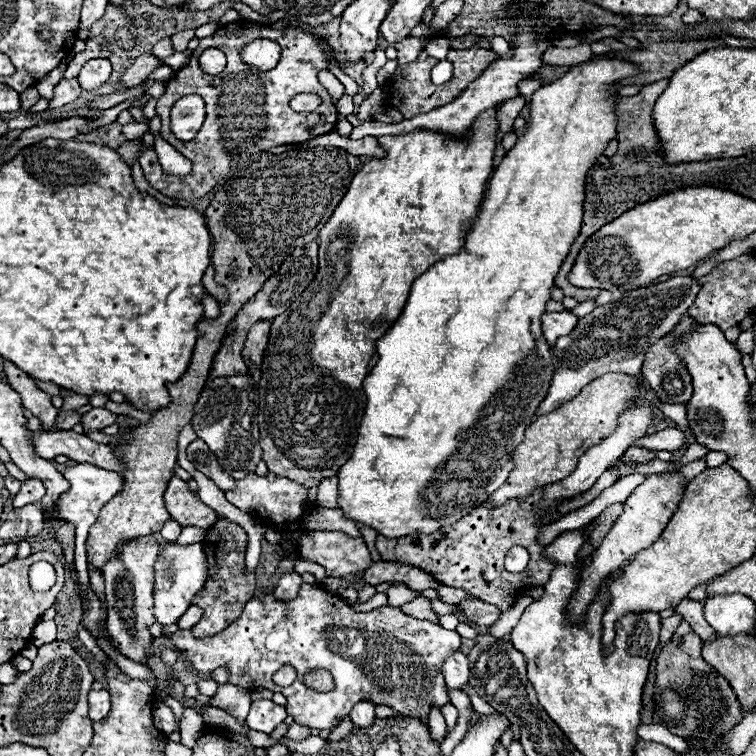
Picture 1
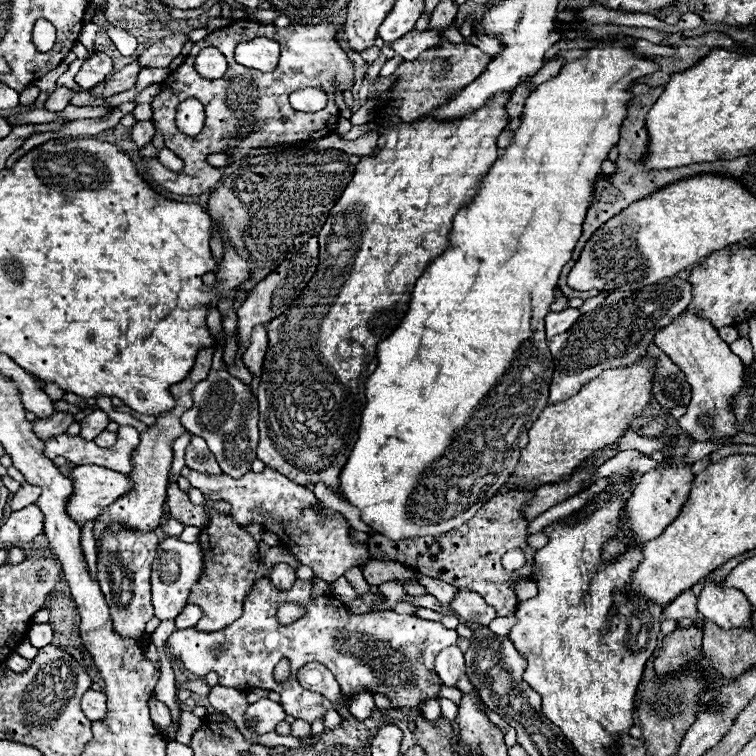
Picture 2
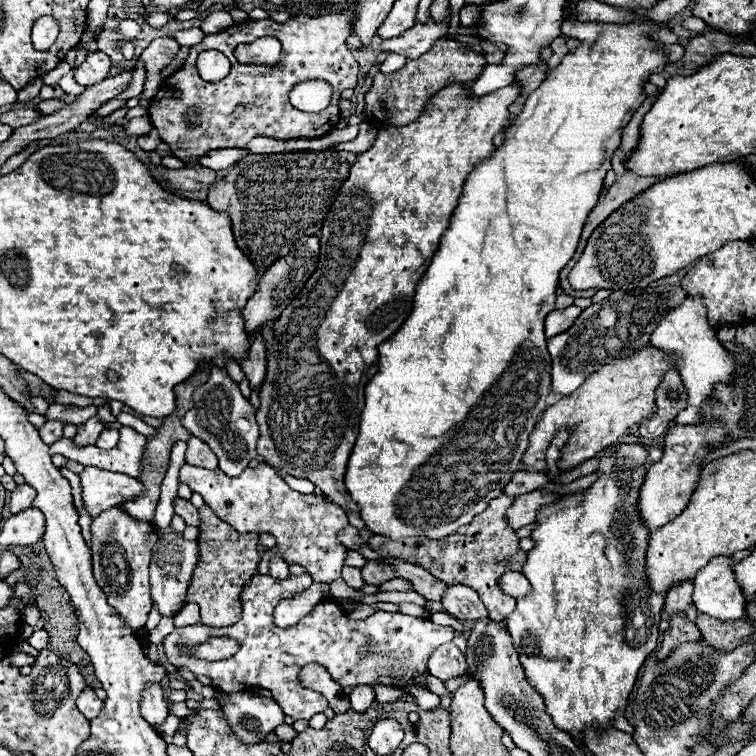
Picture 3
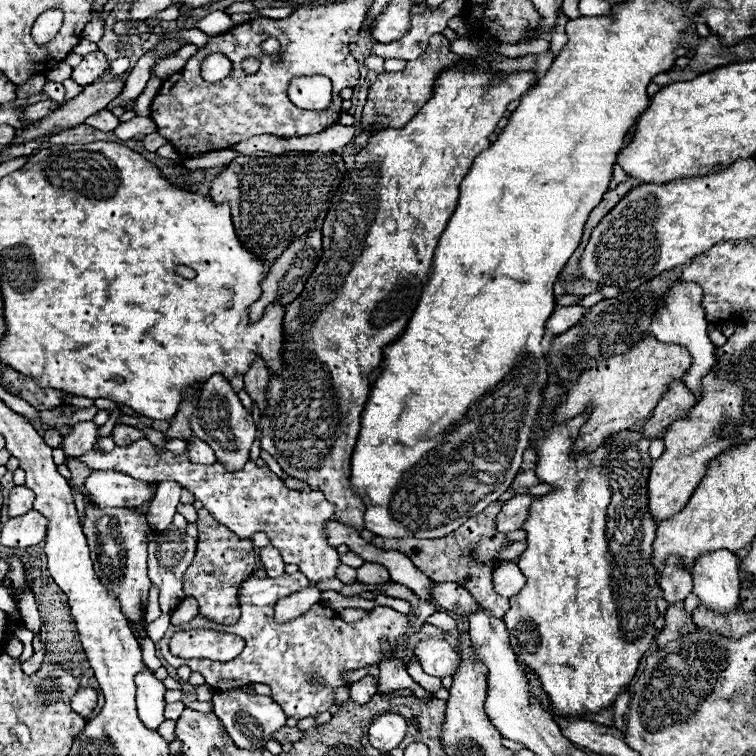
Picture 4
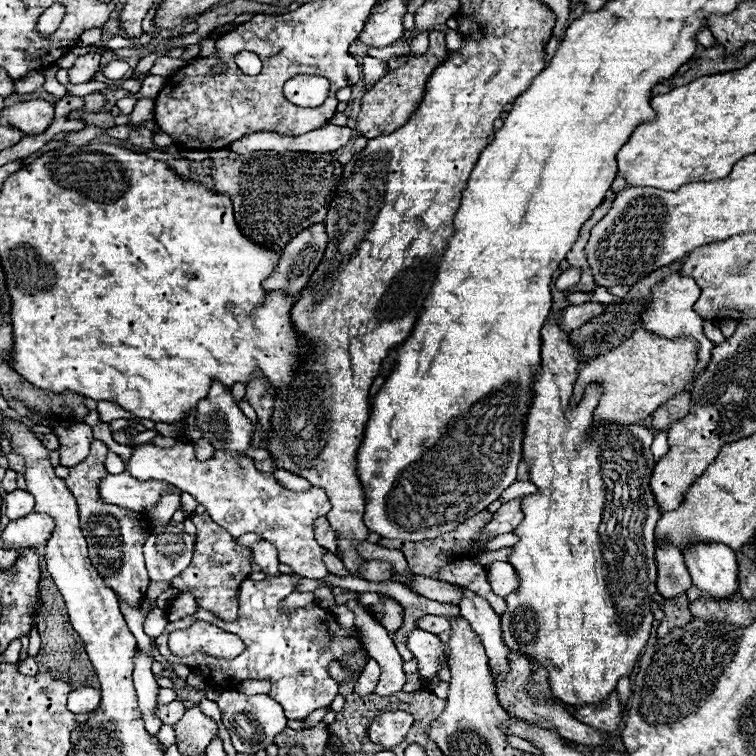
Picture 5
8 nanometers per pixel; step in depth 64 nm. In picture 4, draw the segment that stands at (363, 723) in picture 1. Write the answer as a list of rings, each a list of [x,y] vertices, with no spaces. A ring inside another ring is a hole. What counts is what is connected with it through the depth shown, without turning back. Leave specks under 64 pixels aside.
[[[366,674],[362,680],[350,684],[350,698],[358,704],[366,704],[376,694],[376,678],[372,674]]]

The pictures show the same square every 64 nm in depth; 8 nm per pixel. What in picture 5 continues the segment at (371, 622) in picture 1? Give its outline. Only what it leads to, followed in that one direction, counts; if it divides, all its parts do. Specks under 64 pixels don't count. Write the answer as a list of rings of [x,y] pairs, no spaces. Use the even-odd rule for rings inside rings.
[[[274,576],[264,578],[260,582],[244,580],[240,586],[240,612],[232,622],[218,620],[210,610],[198,608],[192,616],[194,620],[210,622],[224,632],[236,634],[244,642],[242,654],[232,660],[214,658],[208,654],[190,654],[190,656],[174,656],[168,650],[168,638],[156,638],[156,650],[170,664],[186,664],[194,670],[200,670],[210,684],[226,688],[228,684],[240,684],[244,680],[268,680],[272,684],[268,696],[282,704],[286,718],[306,718],[316,708],[330,706],[334,696],[338,694],[338,682],[328,676],[328,662],[340,660],[344,654],[354,652],[356,648],[364,648],[362,636],[358,628],[340,626],[334,616],[318,606],[304,606],[292,612],[282,612],[280,602],[294,590],[298,576]]]

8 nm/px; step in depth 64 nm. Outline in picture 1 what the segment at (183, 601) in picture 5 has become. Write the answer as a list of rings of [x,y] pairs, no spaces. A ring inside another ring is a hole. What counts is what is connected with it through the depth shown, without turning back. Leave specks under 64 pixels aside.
[[[190,606],[186,612],[184,612],[184,616],[180,616],[180,620],[176,622],[178,624],[178,628],[192,628],[192,624],[196,624],[198,620],[202,618],[202,608],[198,608],[198,606]]]

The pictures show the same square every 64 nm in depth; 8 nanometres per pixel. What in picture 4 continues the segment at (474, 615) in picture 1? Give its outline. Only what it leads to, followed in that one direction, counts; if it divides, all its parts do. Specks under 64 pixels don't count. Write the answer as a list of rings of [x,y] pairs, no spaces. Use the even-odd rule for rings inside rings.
[[[434,582],[432,584],[432,598],[444,608],[454,612],[456,616],[466,616],[478,608],[472,594],[454,582]]]

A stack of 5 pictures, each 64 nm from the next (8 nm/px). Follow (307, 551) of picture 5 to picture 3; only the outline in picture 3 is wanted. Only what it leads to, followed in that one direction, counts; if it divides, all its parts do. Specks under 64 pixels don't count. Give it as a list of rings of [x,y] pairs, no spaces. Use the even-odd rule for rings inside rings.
[[[128,426],[120,430],[120,440],[112,450],[102,450],[98,446],[76,448],[68,438],[60,438],[56,444],[50,446],[50,454],[62,454],[68,460],[76,460],[84,466],[94,466],[100,470],[124,472],[132,478],[138,478],[142,472],[140,466],[144,450],[146,450],[146,438]],[[184,464],[178,478],[180,482],[188,484],[192,492],[198,492],[212,512],[236,532],[272,534],[282,558],[288,564],[304,566],[314,582],[332,582],[340,578],[348,548],[336,542],[336,534],[348,524],[348,518],[340,506],[328,502],[324,496],[300,494],[292,490],[268,464],[260,464],[256,468],[248,466],[236,478],[224,474],[220,468],[206,470]]]

